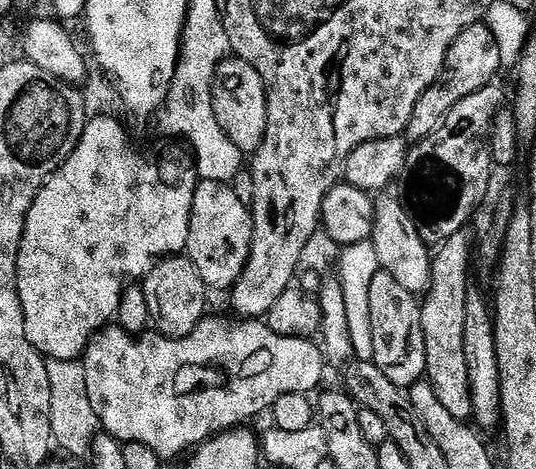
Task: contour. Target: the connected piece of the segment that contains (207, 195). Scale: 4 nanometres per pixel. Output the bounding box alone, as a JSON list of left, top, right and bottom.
[187,180,255,291]

